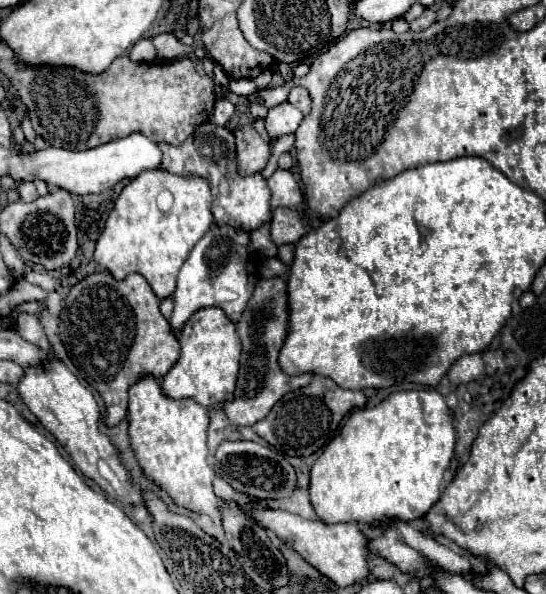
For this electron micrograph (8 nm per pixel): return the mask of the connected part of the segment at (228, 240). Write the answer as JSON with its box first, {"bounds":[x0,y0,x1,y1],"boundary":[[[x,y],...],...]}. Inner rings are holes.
{"bounds":[169,225,257,331],"boundary":[[[211,225],[209,231],[191,249],[187,261],[183,263],[179,271],[177,289],[173,293],[175,309],[173,309],[169,323],[175,331],[179,331],[199,307],[211,307],[211,305],[221,307],[233,323],[239,321],[257,283],[257,271],[255,271],[253,261],[249,259],[249,235],[251,235],[249,231],[235,229],[229,225]],[[229,293],[239,295],[239,297],[233,301],[217,299],[217,295],[229,295]]]}

